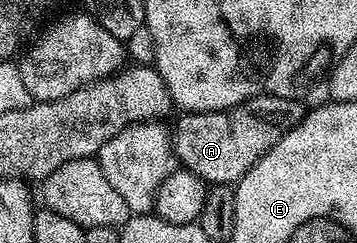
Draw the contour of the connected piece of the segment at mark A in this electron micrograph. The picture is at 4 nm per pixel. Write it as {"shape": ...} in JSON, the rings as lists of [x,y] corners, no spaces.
{"shape":[[[259,95],[226,111],[181,114],[176,131],[174,127],[171,132],[170,146],[183,170],[192,171],[209,185],[235,185],[291,127],[304,118],[306,107],[300,102],[299,98]]]}

